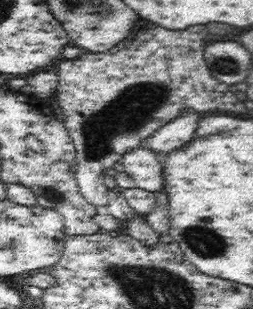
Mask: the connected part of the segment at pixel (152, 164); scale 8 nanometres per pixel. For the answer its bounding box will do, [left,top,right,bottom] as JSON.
[119,145,163,193]

